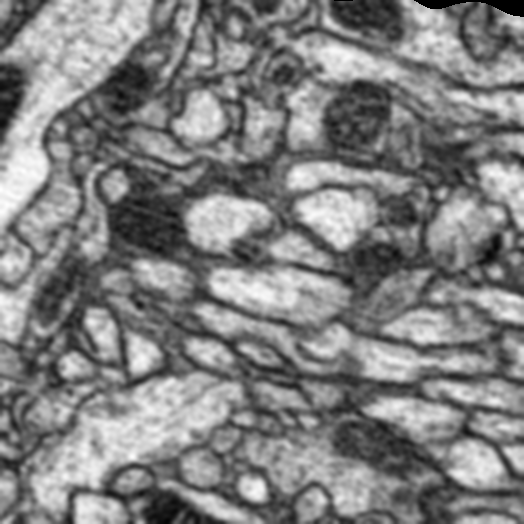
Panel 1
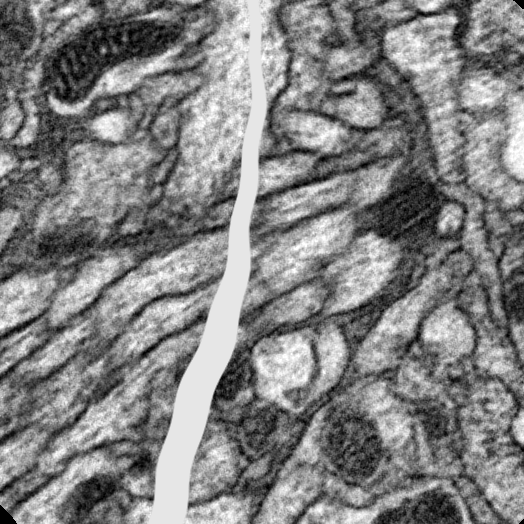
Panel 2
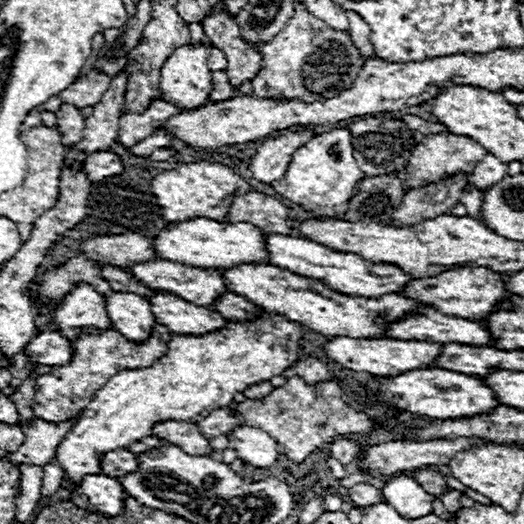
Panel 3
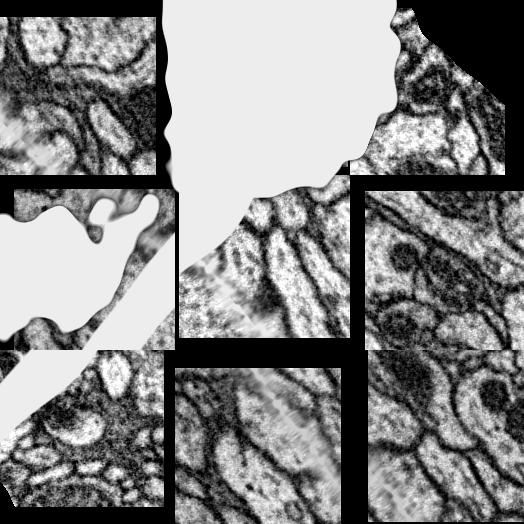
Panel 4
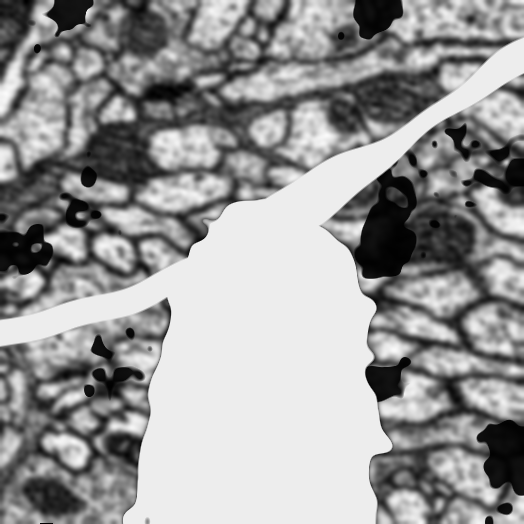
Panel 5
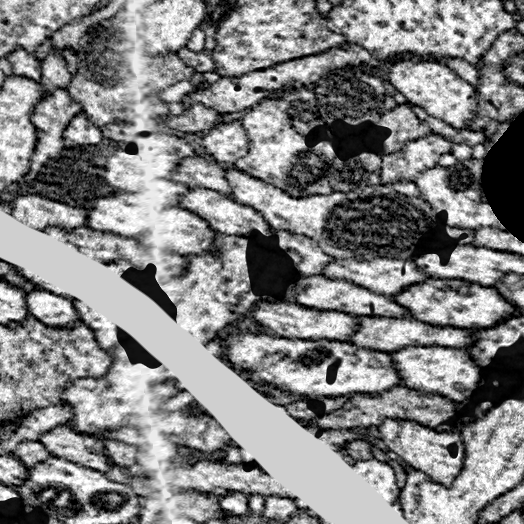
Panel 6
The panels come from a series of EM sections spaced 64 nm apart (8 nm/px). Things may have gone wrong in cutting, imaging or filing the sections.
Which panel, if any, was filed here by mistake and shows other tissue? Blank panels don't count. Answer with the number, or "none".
none

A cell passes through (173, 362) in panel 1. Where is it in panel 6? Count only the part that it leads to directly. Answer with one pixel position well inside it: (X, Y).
(26, 365)

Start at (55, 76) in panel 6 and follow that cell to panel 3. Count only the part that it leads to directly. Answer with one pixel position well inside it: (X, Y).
(71, 123)

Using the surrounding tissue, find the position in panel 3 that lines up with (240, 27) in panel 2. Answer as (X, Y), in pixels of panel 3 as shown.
(105, 436)

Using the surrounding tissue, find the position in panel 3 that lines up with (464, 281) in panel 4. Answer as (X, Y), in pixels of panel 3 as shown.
(390, 123)

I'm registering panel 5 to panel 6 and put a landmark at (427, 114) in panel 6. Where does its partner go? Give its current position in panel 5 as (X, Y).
(478, 125)

